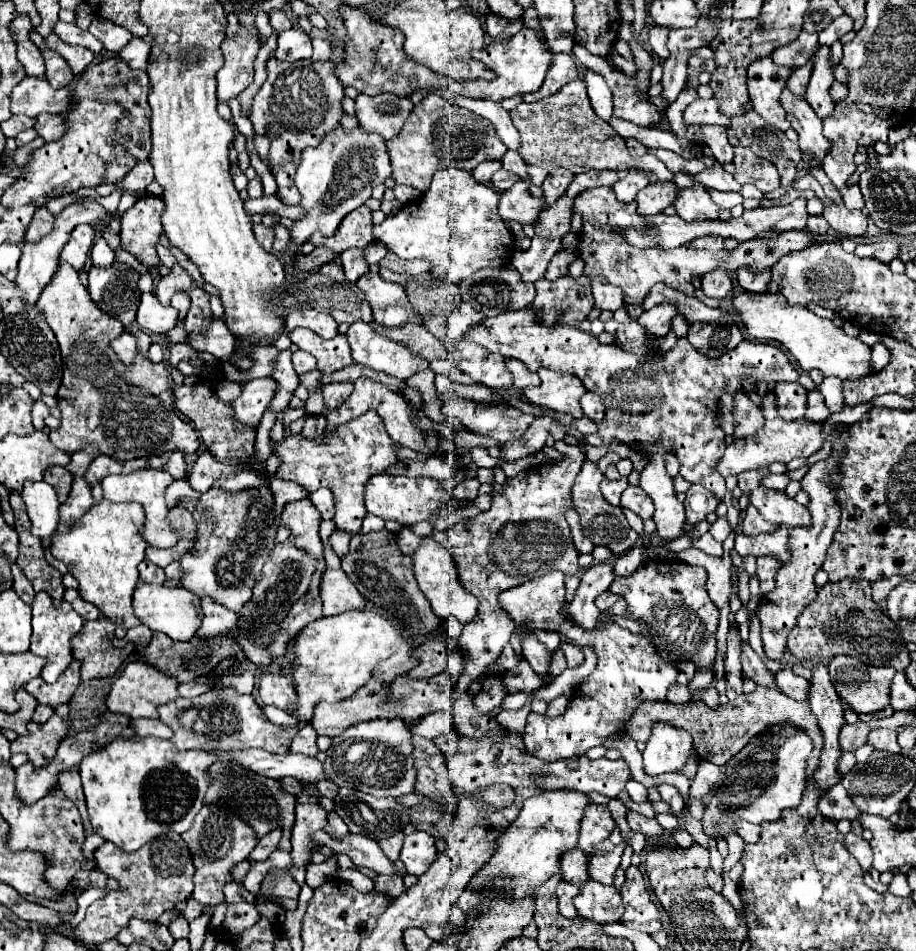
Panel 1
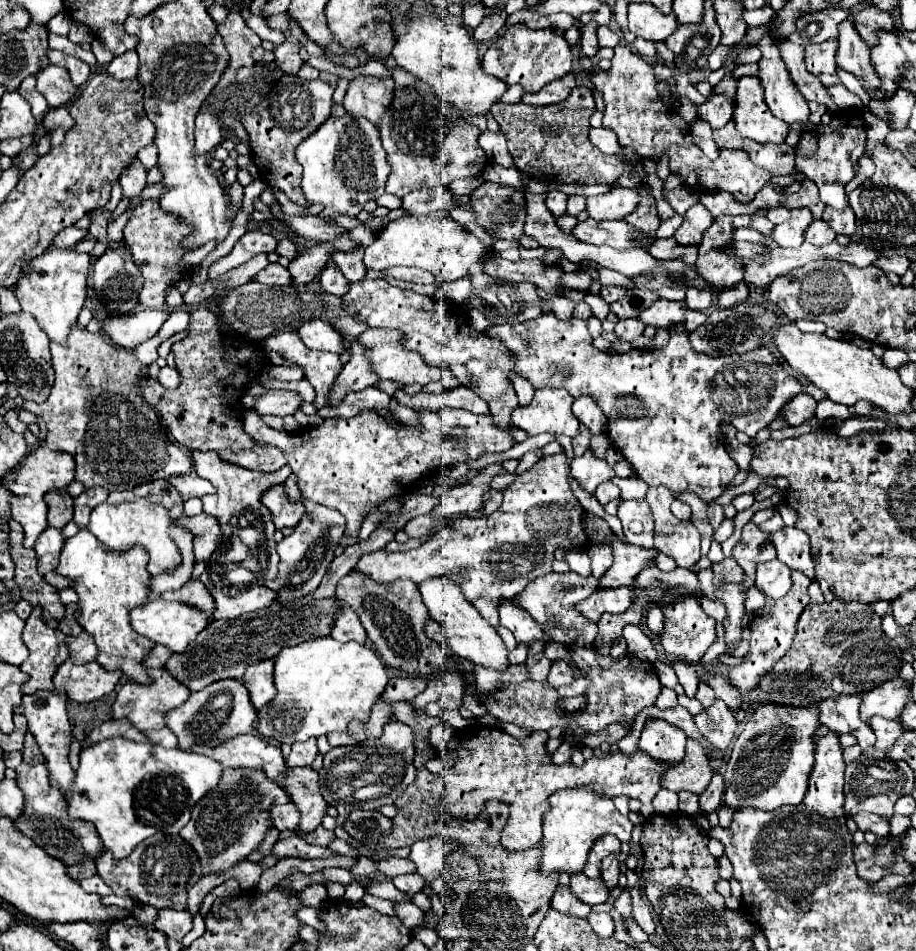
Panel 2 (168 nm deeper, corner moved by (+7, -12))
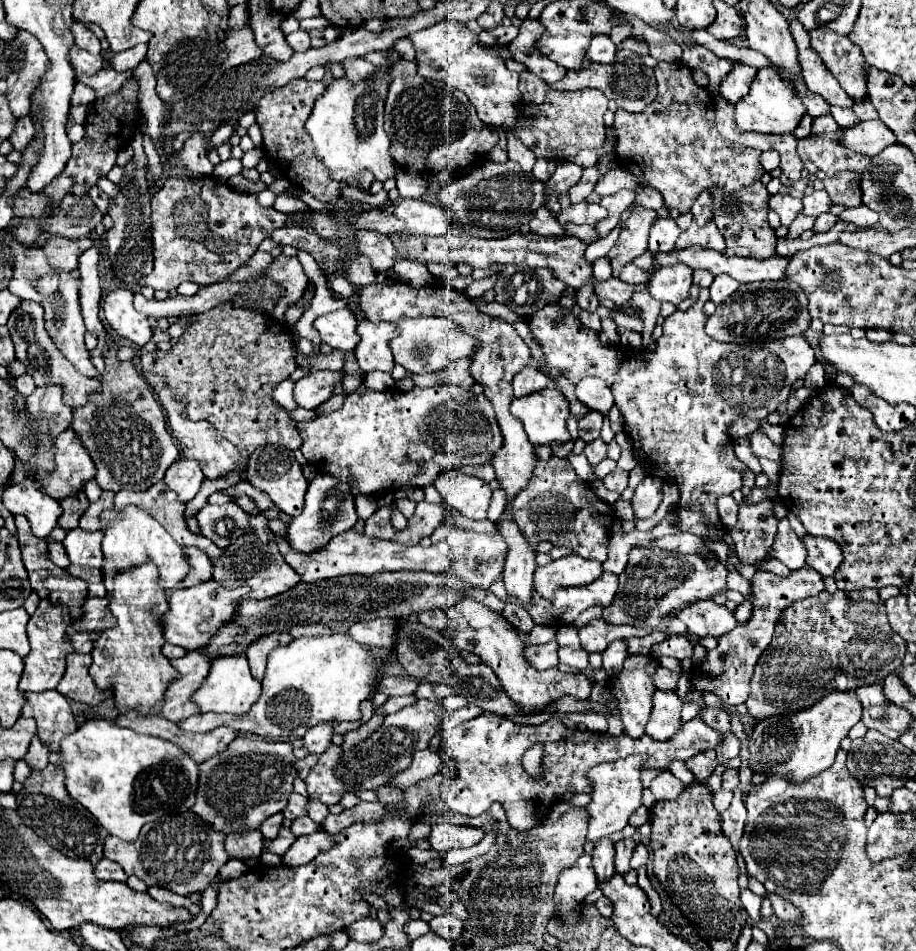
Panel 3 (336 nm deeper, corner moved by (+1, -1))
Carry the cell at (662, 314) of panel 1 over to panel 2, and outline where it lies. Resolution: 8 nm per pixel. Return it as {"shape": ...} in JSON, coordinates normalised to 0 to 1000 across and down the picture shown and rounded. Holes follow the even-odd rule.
{"shape":[[[717,315],[713,318],[706,326],[702,326],[698,330],[698,336],[704,341],[704,343],[713,343],[713,345],[726,345],[730,347],[733,343],[739,343],[748,336],[748,318],[733,318],[733,315]]]}

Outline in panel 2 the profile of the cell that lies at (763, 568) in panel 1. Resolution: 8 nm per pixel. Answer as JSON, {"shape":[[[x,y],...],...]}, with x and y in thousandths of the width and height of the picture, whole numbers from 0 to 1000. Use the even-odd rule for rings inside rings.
{"shape":[[[842,589],[826,595],[824,616],[837,629],[855,629],[864,618],[864,597],[850,589]]]}

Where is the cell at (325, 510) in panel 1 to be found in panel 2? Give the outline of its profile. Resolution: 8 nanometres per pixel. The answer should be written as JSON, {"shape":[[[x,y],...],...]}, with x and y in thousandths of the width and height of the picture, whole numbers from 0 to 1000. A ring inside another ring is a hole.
{"shape":[[[329,526],[329,528],[333,530],[335,538],[326,549],[326,553],[322,555],[322,559],[318,564],[311,564],[302,572],[302,583],[307,587],[305,604],[300,610],[291,614],[294,620],[302,623],[302,633],[309,635],[335,627],[350,614],[357,595],[364,591],[364,580],[368,576],[368,570],[374,566],[374,557],[377,557],[377,545],[368,536],[348,532],[340,526]]]}

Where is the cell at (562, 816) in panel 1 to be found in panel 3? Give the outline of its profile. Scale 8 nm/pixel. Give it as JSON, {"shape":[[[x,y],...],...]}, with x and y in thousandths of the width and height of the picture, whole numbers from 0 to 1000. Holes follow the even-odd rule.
{"shape":[[[689,794],[689,796],[676,798],[671,802],[658,802],[643,811],[643,819],[650,823],[650,832],[645,836],[647,842],[641,846],[641,855],[643,855],[641,882],[643,884],[654,884],[660,878],[676,876],[687,865],[687,859],[695,853],[695,849],[700,846],[700,834],[702,834],[700,802],[704,802],[704,798],[700,798],[700,794]]]}

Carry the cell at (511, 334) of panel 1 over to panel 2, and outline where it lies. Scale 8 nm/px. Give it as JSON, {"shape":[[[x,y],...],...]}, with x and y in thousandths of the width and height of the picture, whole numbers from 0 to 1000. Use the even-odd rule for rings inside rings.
{"shape":[[[591,330],[588,334],[584,336],[575,336],[571,341],[549,341],[549,343],[538,343],[534,345],[529,351],[543,351],[543,355],[553,364],[553,370],[558,372],[558,376],[562,376],[562,393],[567,393],[569,397],[578,400],[584,408],[617,408],[621,414],[626,414],[626,419],[632,419],[636,414],[650,419],[650,423],[654,423],[656,431],[663,435],[665,440],[665,452],[663,452],[663,461],[665,465],[680,477],[682,484],[687,484],[691,488],[691,492],[695,494],[695,501],[706,509],[706,511],[728,511],[733,517],[739,517],[739,515],[757,515],[759,519],[763,519],[770,528],[776,528],[781,524],[785,524],[791,513],[798,509],[798,505],[802,503],[802,498],[807,496],[807,490],[800,486],[800,482],[794,479],[794,473],[791,473],[791,465],[789,465],[789,454],[785,450],[785,444],[802,444],[802,442],[809,442],[809,444],[820,444],[822,442],[822,454],[840,448],[842,442],[846,442],[846,437],[850,435],[850,431],[872,412],[877,412],[877,406],[870,397],[861,395],[853,383],[848,381],[846,372],[840,368],[840,366],[824,366],[820,370],[813,370],[813,372],[800,372],[800,374],[789,374],[789,376],[776,376],[776,374],[770,374],[770,372],[759,372],[754,366],[752,366],[752,351],[753,349],[748,346],[747,341],[739,341],[730,346],[730,362],[722,368],[687,368],[682,372],[667,372],[667,370],[656,370],[652,368],[645,360],[645,351],[641,347],[641,341],[636,336],[630,336],[626,334],[623,339],[615,339],[610,334],[606,334],[604,330]]]}

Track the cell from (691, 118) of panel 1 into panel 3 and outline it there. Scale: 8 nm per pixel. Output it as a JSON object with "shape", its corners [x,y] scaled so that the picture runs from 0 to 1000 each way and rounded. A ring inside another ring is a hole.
{"shape":[[[802,66],[798,77],[794,77],[789,87],[785,89],[785,98],[791,104],[796,104],[798,108],[805,108],[809,102],[813,102],[818,98],[818,89],[822,87],[824,79],[826,79],[824,70],[818,70],[818,68],[811,68],[811,66]]]}

